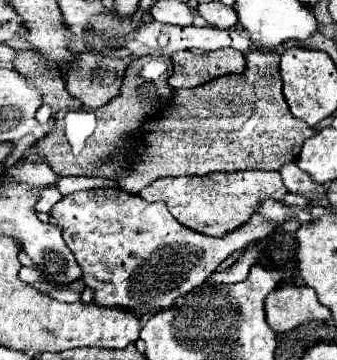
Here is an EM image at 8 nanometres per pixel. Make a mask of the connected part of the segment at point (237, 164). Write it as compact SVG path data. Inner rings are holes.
M251 51L243 73L177 91L171 109L161 119L145 125L145 145L131 173L119 179L119 187L127 193L139 193L159 177L249 169L279 171L283 165L293 163L303 141L313 137L315 129L291 115L281 87L279 55Z

